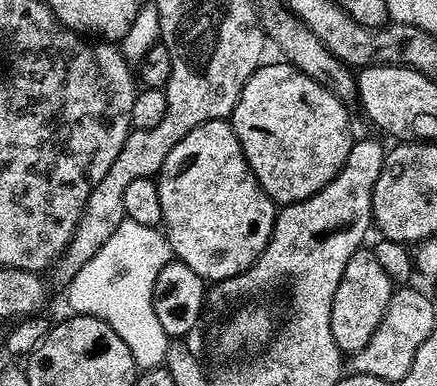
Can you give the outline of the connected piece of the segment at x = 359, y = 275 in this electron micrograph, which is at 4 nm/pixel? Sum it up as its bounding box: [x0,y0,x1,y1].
[332,248,395,355]

